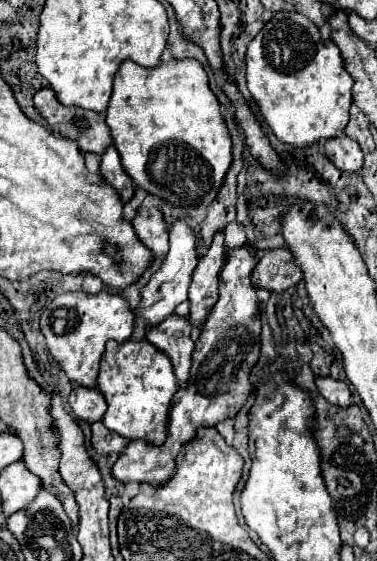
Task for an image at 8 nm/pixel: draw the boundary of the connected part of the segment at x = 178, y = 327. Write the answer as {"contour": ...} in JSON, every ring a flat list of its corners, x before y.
{"contour":[[171,314,171,318,167,318,165,322,147,332,147,340,155,348,163,350,173,362,179,388,185,388,189,382,191,352,193,352,193,340,189,338,189,332,191,332,189,320,179,318,175,314]]}

